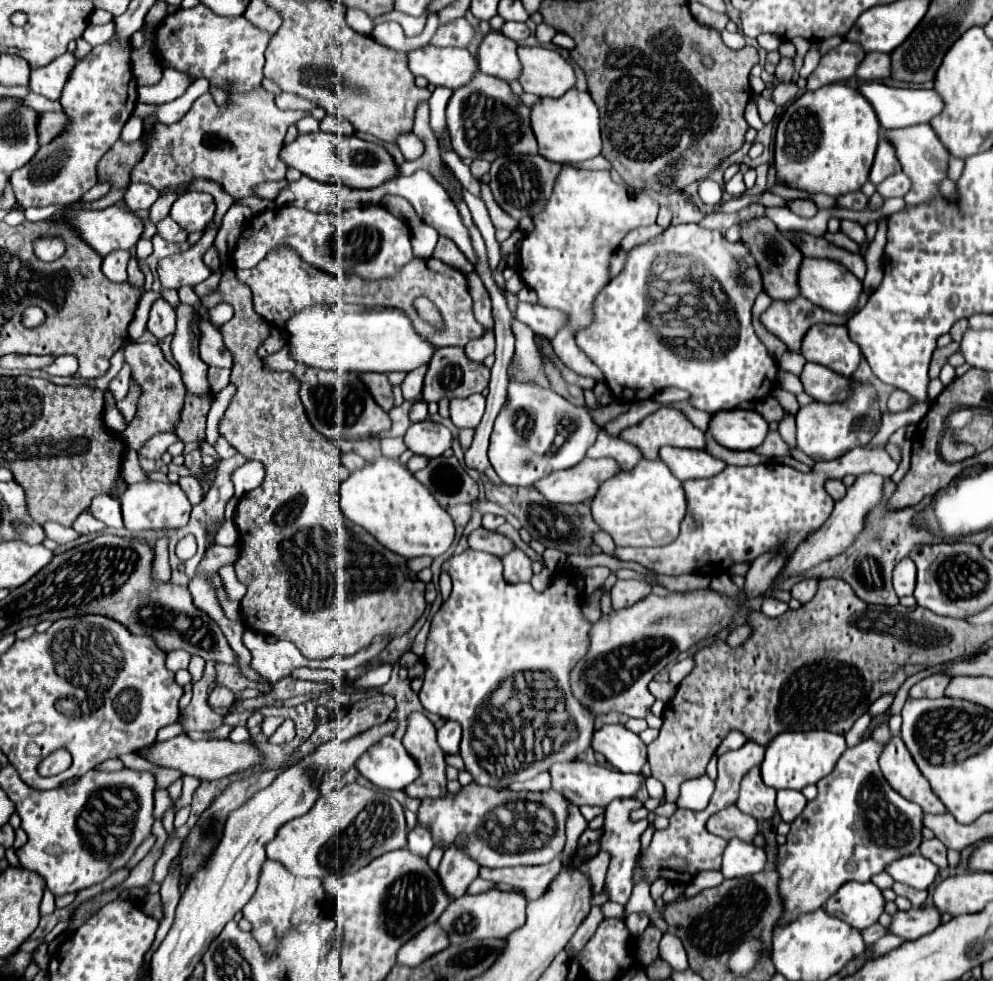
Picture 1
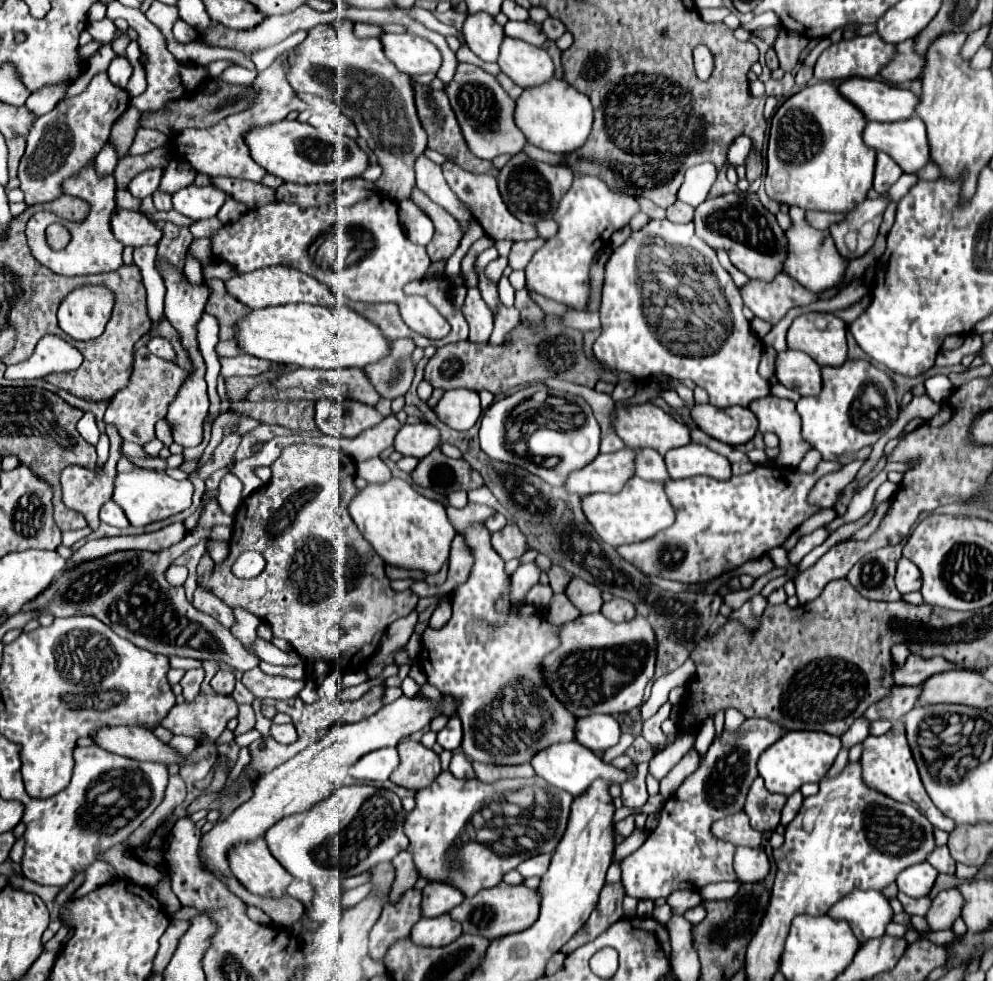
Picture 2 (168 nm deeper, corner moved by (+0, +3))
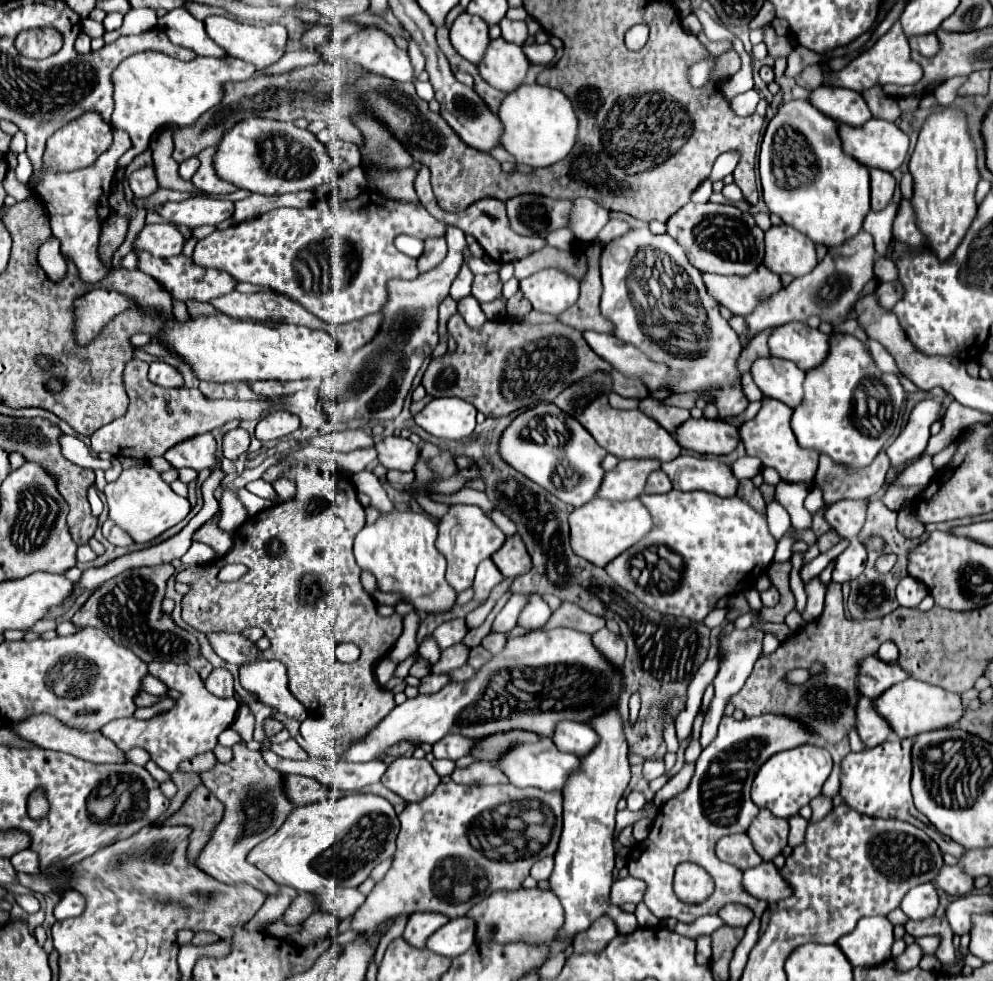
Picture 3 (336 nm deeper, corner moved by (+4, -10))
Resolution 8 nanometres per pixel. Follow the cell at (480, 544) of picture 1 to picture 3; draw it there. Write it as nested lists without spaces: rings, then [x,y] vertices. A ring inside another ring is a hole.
[[[519,534],[509,536],[505,540],[505,546],[501,546],[501,550],[497,550],[497,554],[493,554],[491,560],[495,562],[495,566],[501,570],[501,574],[505,578],[521,576],[531,568],[531,558],[529,558]]]

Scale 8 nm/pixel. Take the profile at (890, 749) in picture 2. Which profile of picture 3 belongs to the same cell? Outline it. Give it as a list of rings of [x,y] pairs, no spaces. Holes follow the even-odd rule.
[[[889,738],[883,744],[875,748],[867,748],[863,752],[849,752],[841,766],[841,796],[843,802],[847,802],[851,808],[859,810],[867,816],[879,816],[879,818],[897,818],[907,820],[915,824],[917,828],[925,830],[931,840],[939,844],[939,848],[947,854],[953,854],[959,858],[965,848],[961,844],[953,842],[949,836],[941,834],[913,804],[911,796],[911,738]]]

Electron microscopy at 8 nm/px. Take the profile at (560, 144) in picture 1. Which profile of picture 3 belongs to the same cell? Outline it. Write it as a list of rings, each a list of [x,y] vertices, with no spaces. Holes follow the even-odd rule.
[[[539,84],[519,86],[513,94],[505,96],[505,100],[501,102],[499,118],[505,126],[501,144],[509,154],[515,156],[519,164],[545,168],[565,158],[577,142],[579,122],[577,122],[575,110],[569,98],[565,98],[565,94],[553,88],[545,88]]]

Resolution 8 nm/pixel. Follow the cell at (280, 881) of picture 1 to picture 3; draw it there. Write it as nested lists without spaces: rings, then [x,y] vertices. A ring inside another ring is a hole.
[[[243,742],[233,746],[233,760],[229,764],[215,764],[211,770],[201,774],[205,788],[225,806],[225,816],[215,828],[209,844],[197,858],[197,866],[213,876],[215,880],[237,886],[251,884],[265,896],[279,894],[279,884],[273,882],[265,872],[247,862],[247,854],[263,842],[269,834],[275,834],[287,820],[293,804],[283,794],[281,772],[269,768],[259,752],[251,752]]]

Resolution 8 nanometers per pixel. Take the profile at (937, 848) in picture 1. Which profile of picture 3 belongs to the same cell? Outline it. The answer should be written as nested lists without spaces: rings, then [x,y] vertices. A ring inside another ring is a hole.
[[[943,866],[935,878],[935,884],[951,896],[965,896],[973,890],[973,878],[961,872],[959,866]]]

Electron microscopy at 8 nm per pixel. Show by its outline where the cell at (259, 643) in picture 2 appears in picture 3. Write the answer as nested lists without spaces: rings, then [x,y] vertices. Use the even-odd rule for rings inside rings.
[[[213,632],[213,634],[207,634],[207,638],[209,638],[209,644],[213,646],[213,650],[217,652],[217,656],[221,656],[229,664],[241,666],[241,664],[257,660],[259,648],[255,646],[255,642],[251,642],[243,634]]]

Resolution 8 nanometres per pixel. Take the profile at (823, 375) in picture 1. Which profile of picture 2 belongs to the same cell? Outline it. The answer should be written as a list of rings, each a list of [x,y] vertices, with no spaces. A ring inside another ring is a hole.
[[[785,349],[777,353],[775,377],[787,389],[799,395],[817,395],[821,391],[821,367],[805,353]]]

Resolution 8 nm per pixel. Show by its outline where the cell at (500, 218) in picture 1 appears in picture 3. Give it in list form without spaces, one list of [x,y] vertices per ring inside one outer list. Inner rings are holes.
[[[423,166],[419,172],[417,172],[417,178],[415,178],[415,190],[417,190],[417,196],[421,200],[421,204],[425,206],[425,210],[445,222],[445,224],[451,224],[451,226],[457,226],[461,228],[465,234],[471,234],[479,244],[481,248],[485,250],[485,254],[495,260],[495,262],[513,262],[513,260],[519,260],[523,256],[529,256],[537,250],[541,250],[547,242],[543,238],[533,238],[533,236],[519,236],[515,234],[511,228],[509,228],[509,220],[507,220],[507,214],[505,214],[505,204],[501,200],[495,200],[495,198],[483,198],[475,204],[471,204],[469,208],[457,212],[457,214],[451,214],[451,212],[445,212],[441,210],[441,206],[437,204],[437,198],[433,194],[433,188],[431,188],[431,174],[429,174],[429,168]]]

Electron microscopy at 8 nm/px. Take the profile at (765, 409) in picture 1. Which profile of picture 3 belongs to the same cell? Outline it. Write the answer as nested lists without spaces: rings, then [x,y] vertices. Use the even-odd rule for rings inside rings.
[[[763,398],[763,406],[757,412],[757,416],[749,422],[745,422],[739,428],[741,440],[745,444],[745,450],[749,456],[757,456],[763,466],[773,466],[781,480],[785,482],[813,482],[815,472],[817,472],[817,462],[819,462],[819,454],[813,450],[805,450],[797,444],[795,434],[789,426],[793,410],[789,406],[785,406],[783,402],[777,402],[773,398]]]

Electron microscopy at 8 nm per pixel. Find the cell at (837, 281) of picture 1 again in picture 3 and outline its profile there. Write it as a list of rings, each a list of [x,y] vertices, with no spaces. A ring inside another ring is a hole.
[[[787,224],[765,232],[765,266],[775,274],[801,278],[817,266],[817,244]]]

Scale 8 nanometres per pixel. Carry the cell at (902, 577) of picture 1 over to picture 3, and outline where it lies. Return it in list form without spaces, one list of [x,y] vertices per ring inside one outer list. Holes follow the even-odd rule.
[[[911,576],[901,578],[901,582],[897,584],[897,602],[899,602],[899,606],[915,608],[927,594],[929,594],[927,588]]]

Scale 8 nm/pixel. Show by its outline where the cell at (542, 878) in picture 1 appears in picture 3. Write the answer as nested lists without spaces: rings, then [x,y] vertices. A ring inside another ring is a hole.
[[[549,856],[549,858],[539,860],[539,862],[533,864],[533,868],[531,868],[531,876],[533,876],[535,880],[547,880],[549,874],[551,874],[551,870],[553,870],[553,858]]]

